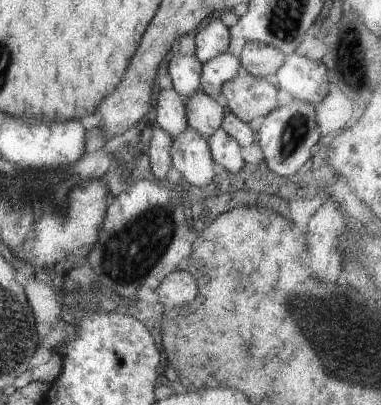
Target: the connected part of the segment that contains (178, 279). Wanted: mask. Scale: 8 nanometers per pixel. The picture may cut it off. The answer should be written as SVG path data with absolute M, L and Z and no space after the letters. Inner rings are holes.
M174 270L166 274L154 290L164 309L187 305L196 295L193 276L186 271Z

